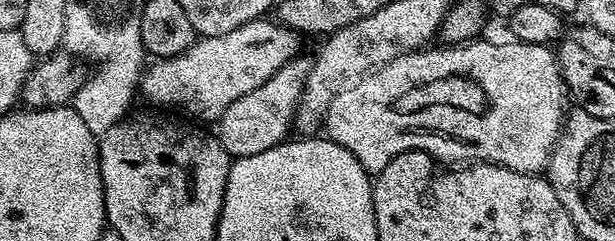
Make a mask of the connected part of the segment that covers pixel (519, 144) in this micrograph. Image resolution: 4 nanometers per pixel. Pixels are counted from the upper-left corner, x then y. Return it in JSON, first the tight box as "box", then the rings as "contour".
{"box":[325,39,569,175],"contour":[[[476,39],[461,45],[442,47],[443,49],[427,47],[422,51],[405,53],[401,57],[396,57],[390,65],[382,65],[374,73],[362,77],[361,80],[350,85],[345,91],[338,93],[333,99],[333,103],[329,103],[329,111],[325,122],[326,136],[330,140],[336,141],[341,147],[345,147],[345,151],[349,151],[349,155],[356,157],[368,175],[377,175],[385,167],[389,167],[389,163],[393,163],[393,159],[397,159],[397,155],[408,153],[414,149],[420,149],[422,153],[428,153],[430,157],[435,158],[436,162],[447,167],[455,167],[460,163],[486,163],[500,165],[518,173],[542,174],[546,170],[548,159],[551,157],[552,147],[558,141],[559,134],[564,132],[565,114],[569,109],[567,85],[563,82],[563,74],[559,71],[556,54],[548,46],[534,45],[528,41],[518,39],[510,39],[511,41],[505,42],[504,45],[498,45],[495,41],[483,40]]]}

